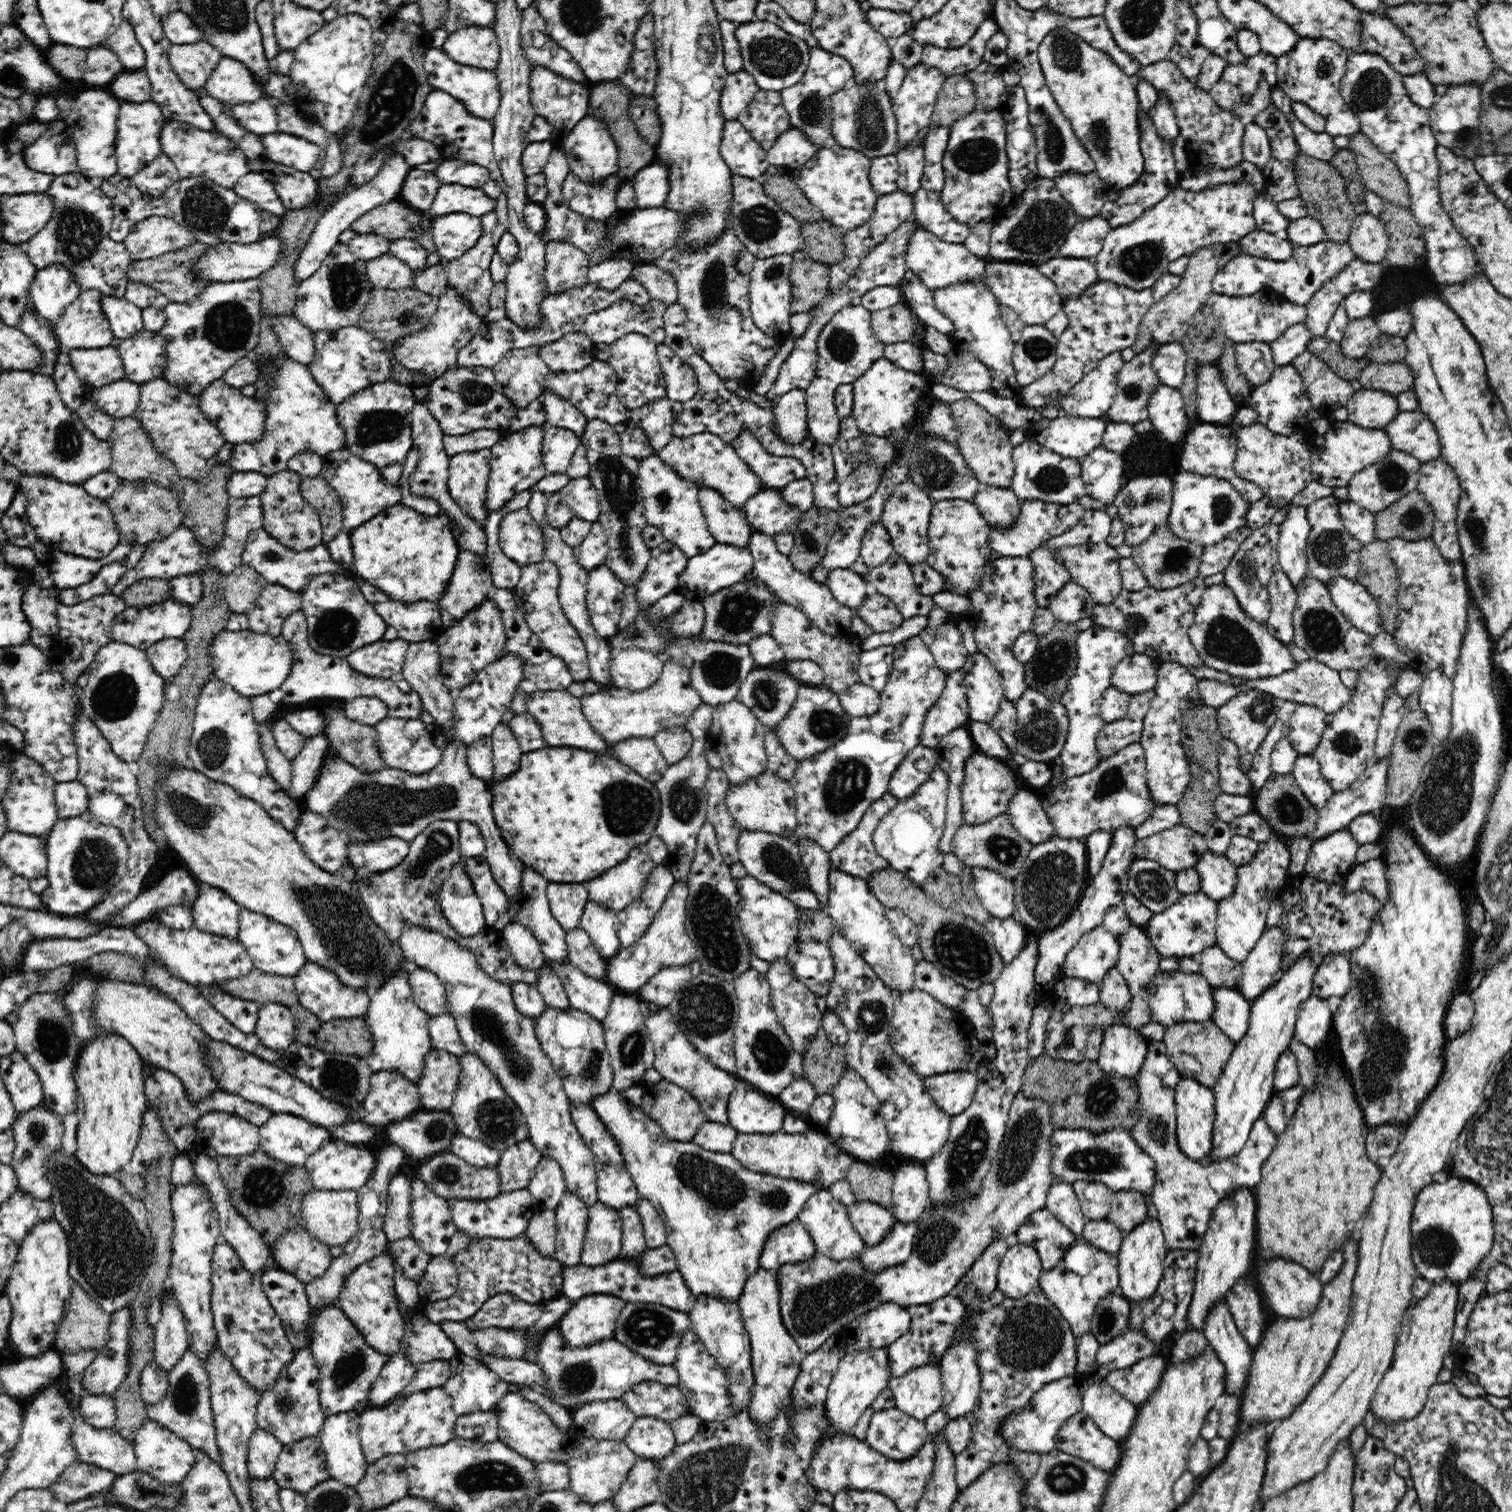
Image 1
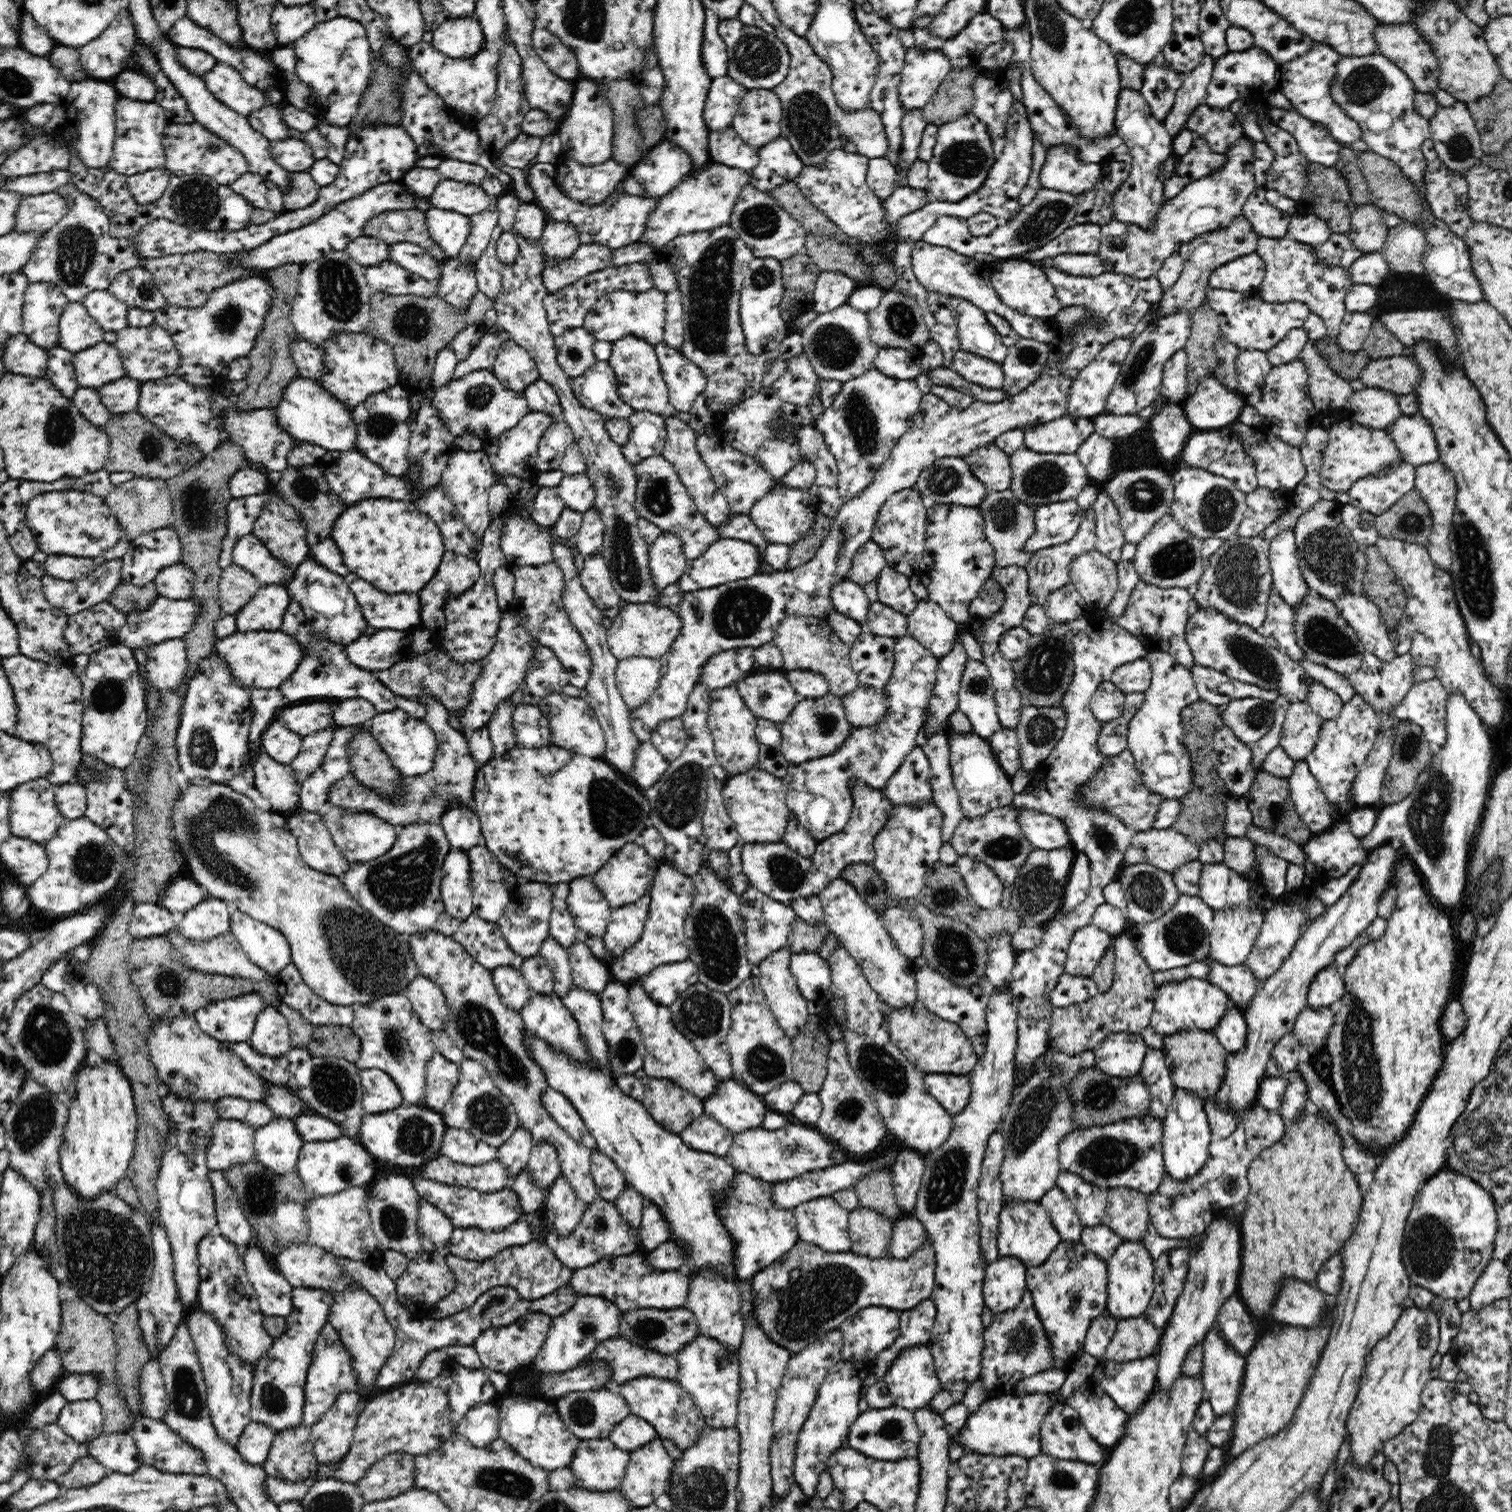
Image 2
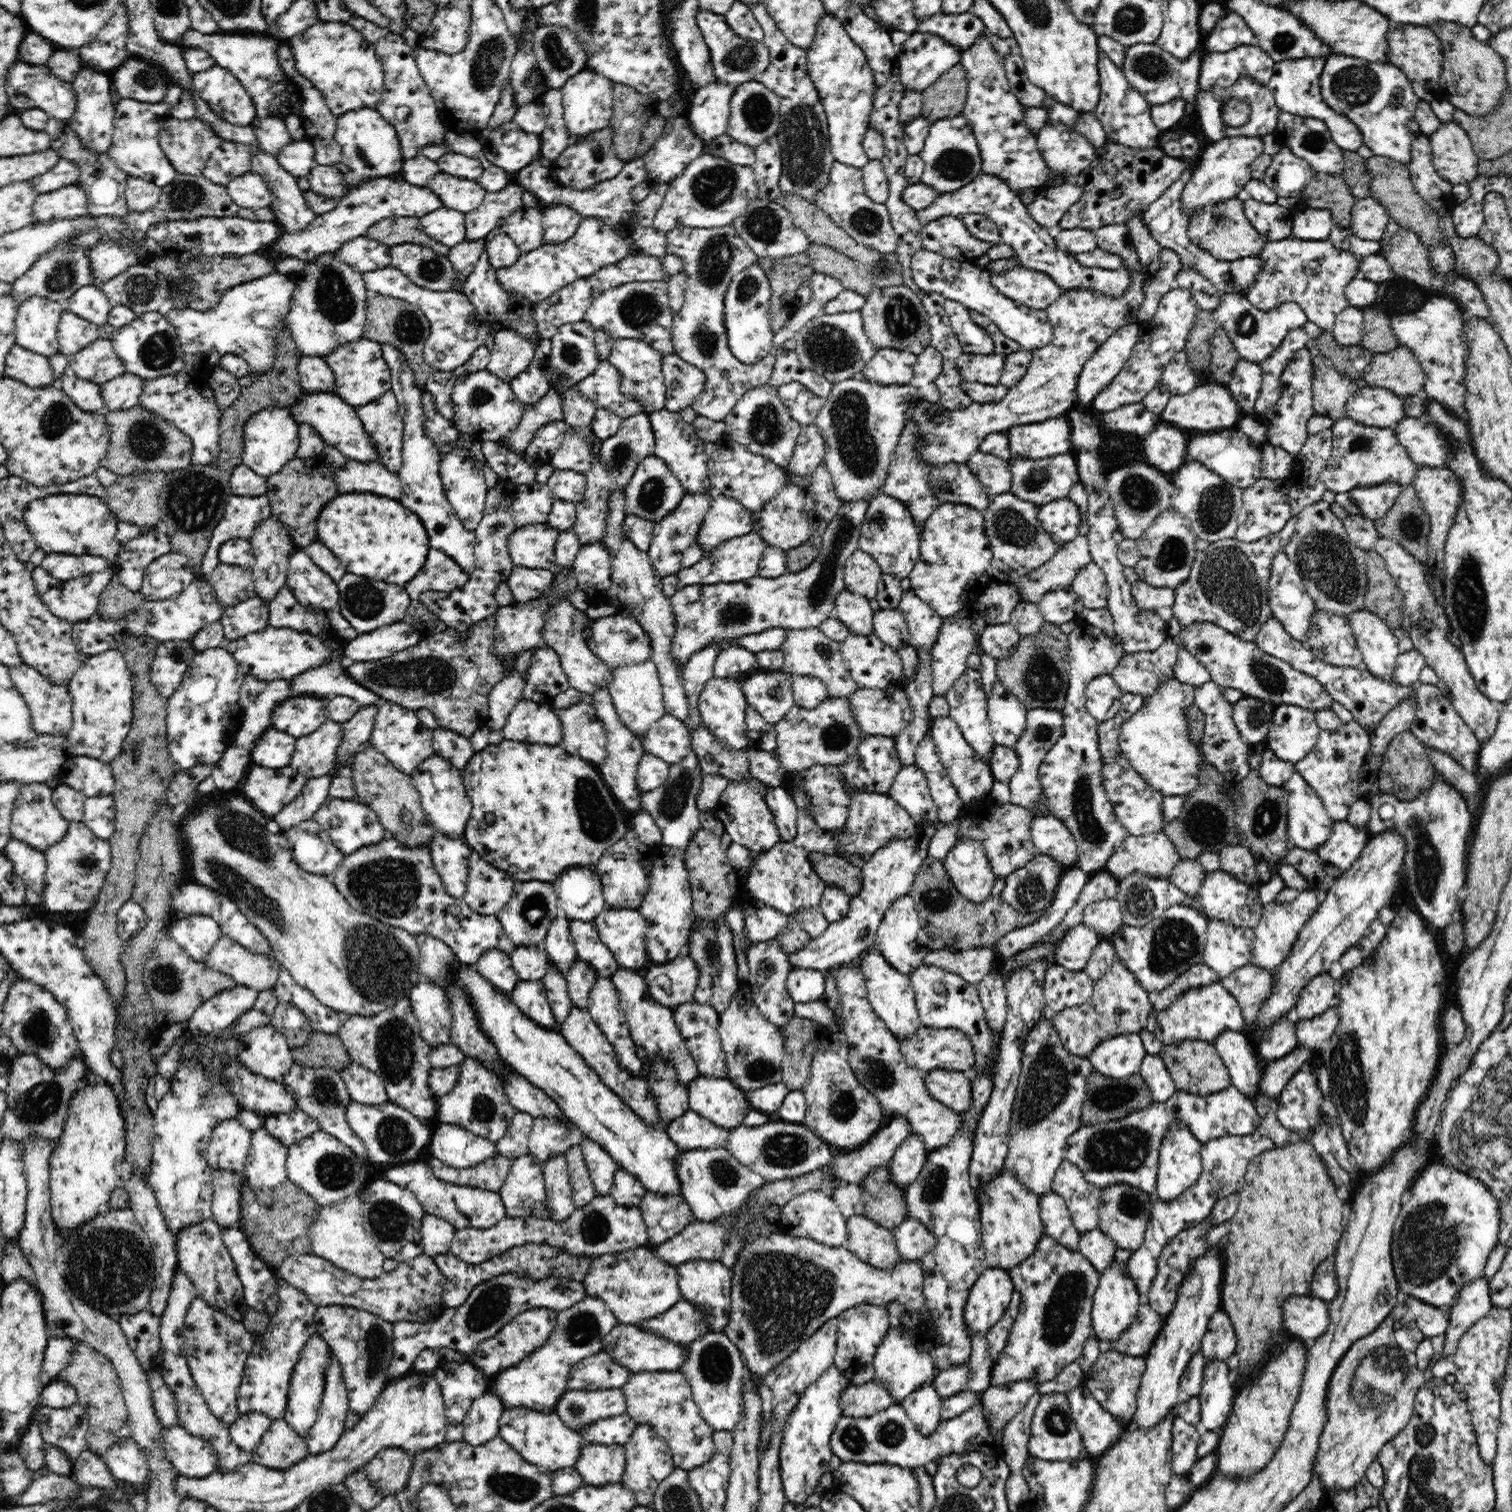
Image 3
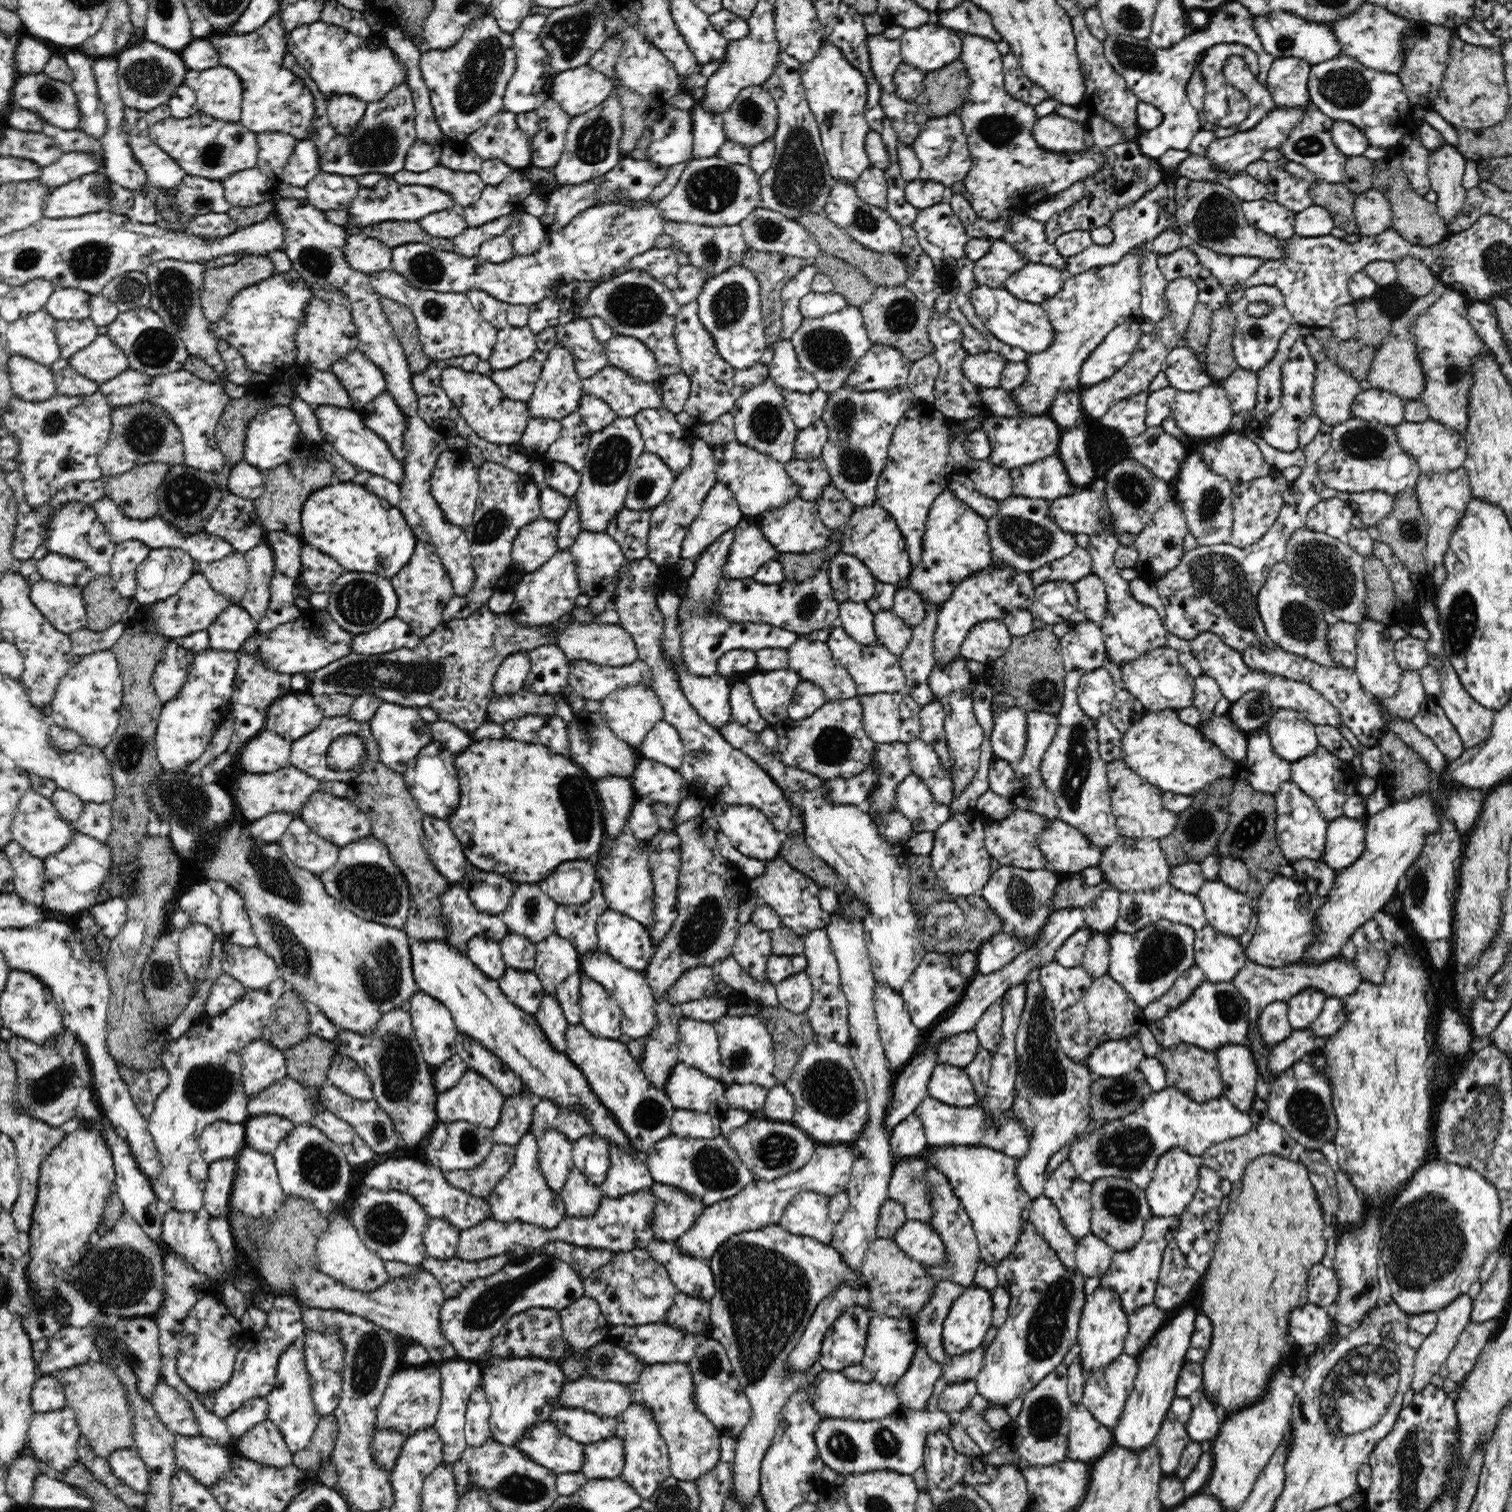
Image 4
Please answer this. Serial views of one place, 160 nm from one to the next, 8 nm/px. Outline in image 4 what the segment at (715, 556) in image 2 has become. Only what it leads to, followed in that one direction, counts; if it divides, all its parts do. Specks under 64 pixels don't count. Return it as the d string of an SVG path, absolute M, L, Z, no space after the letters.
M743 516L740 521L723 566L723 576L728 578L752 578L761 566L768 561L778 561L781 555L762 533L758 516Z

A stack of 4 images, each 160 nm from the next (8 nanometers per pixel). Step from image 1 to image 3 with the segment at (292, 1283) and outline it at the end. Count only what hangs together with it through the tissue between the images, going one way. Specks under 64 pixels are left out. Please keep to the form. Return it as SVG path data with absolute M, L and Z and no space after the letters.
M237 1225L221 1230L222 1241L235 1265L235 1273L242 1284L246 1305L274 1314L278 1303L278 1279L275 1272L253 1251L244 1232Z

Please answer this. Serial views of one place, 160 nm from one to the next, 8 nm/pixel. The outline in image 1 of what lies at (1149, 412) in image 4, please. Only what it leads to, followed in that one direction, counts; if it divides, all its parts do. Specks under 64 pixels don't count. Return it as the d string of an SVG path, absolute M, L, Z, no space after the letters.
M1216 364L1204 365L1197 374L1196 414L1199 423L1229 424L1240 405L1229 394L1220 369Z

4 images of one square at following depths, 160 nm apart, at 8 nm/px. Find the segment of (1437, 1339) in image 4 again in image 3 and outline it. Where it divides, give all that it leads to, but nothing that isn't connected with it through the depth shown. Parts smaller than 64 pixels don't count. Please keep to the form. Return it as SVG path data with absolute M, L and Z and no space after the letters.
M1476 1280L1460 1290L1450 1306L1444 1334L1444 1348L1438 1359L1450 1359L1456 1352L1460 1338L1492 1308L1487 1280Z

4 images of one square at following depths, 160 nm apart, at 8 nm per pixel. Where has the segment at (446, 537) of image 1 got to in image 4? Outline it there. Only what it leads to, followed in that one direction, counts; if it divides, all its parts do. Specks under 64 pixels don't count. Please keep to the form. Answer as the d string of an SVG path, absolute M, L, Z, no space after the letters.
M337 480L337 482L322 486L322 488L314 490L312 494L308 494L308 498L302 502L300 518L302 542L311 544L337 560L345 571L369 572L388 579L410 560L410 554L414 552L415 534L406 523L403 512L353 480Z

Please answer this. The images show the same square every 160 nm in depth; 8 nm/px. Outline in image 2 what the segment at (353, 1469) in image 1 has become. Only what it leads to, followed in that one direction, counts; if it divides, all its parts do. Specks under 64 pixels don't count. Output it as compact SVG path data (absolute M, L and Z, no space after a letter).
M340 1392L330 1410L311 1426L310 1439L318 1462L336 1464L338 1460L342 1460L354 1440L354 1428L358 1418L356 1404L361 1399L357 1392Z

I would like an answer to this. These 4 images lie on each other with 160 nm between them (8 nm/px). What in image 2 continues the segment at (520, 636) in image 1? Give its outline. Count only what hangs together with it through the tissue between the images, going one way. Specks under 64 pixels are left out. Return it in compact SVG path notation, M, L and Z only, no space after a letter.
M538 645L530 659L528 670L525 674L523 687L523 702L526 704L540 704L549 694L562 693L562 688L569 684L568 672L560 659L547 646Z

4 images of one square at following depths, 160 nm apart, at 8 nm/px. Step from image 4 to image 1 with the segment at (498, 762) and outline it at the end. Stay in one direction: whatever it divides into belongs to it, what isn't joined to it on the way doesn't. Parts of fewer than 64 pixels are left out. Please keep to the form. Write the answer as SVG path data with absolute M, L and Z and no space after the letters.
M566 746L549 747L530 753L523 753L519 766L510 776L504 776L503 780L488 780L491 793L492 814L494 823L500 831L500 837L504 843L513 850L515 858L522 862L525 868L530 868L542 875L550 883L583 883L596 878L610 868L617 866L628 857L630 850L636 846L643 846L654 835L656 822L660 816L661 801L654 783L634 773L626 764L619 762L611 753L594 754L584 750L578 750Z

